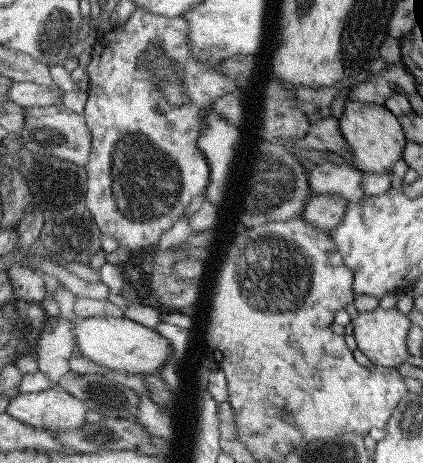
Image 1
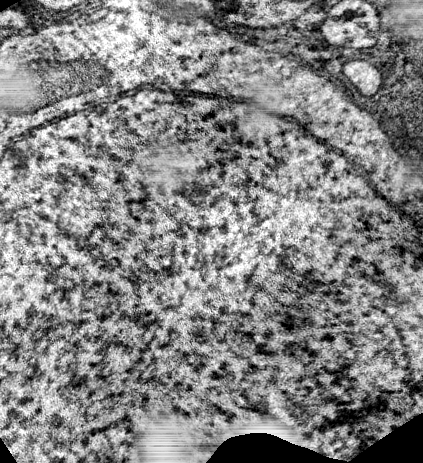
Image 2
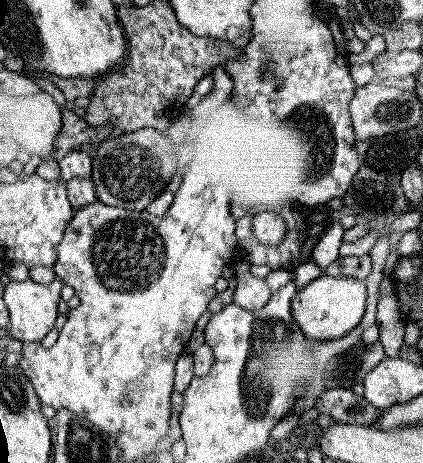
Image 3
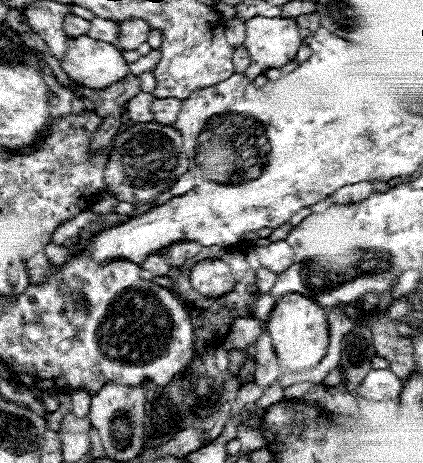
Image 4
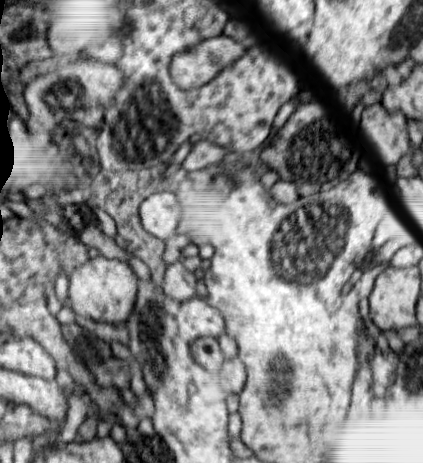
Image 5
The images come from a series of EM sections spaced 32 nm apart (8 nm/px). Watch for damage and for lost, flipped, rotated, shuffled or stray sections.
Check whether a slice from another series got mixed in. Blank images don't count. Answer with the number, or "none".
2

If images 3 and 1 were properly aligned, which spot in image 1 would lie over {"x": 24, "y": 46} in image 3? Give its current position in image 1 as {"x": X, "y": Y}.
{"x": 357, "y": 47}

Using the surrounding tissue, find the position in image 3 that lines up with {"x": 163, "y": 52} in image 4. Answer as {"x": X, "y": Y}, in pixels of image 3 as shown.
{"x": 18, "y": 187}

